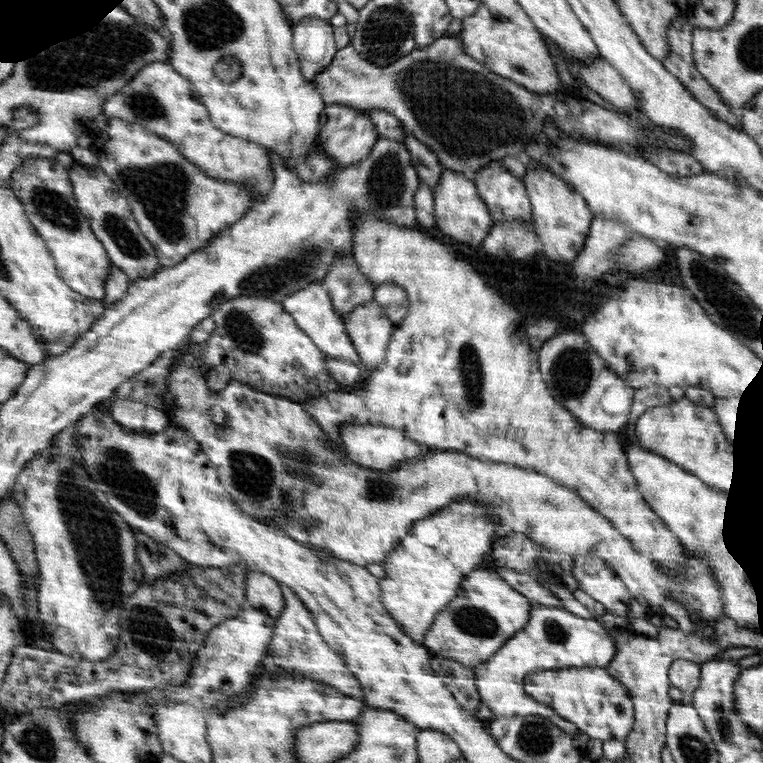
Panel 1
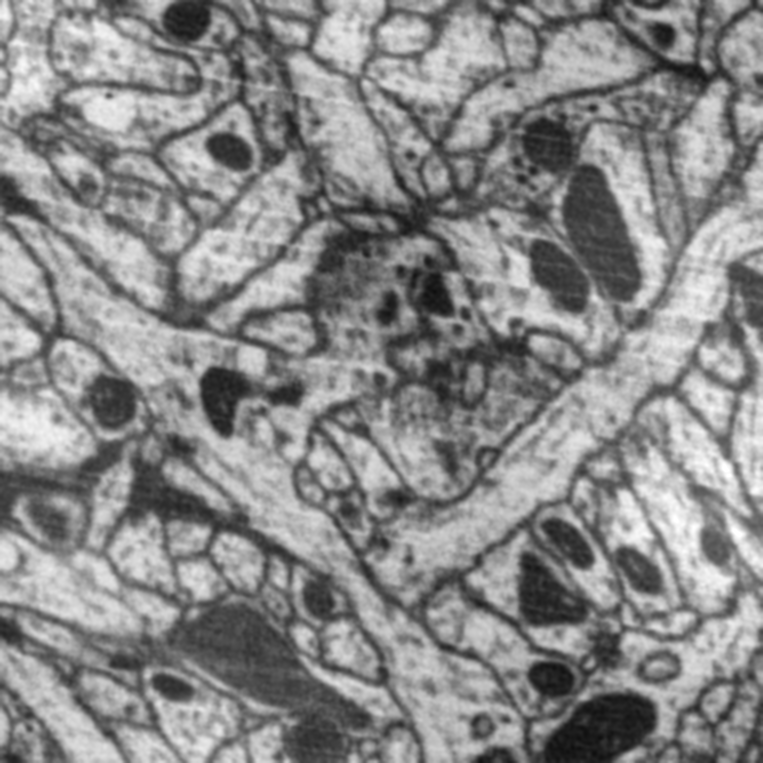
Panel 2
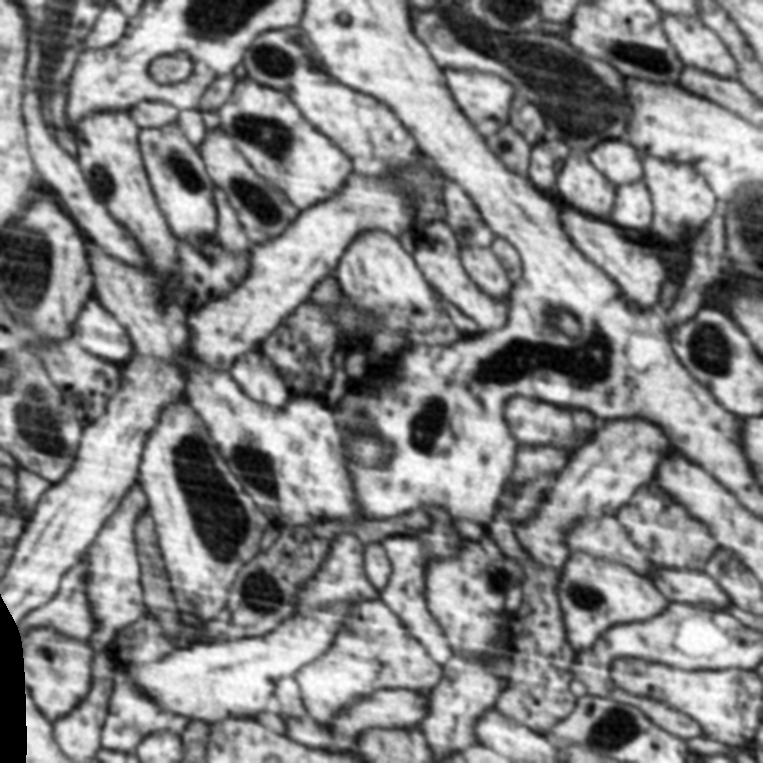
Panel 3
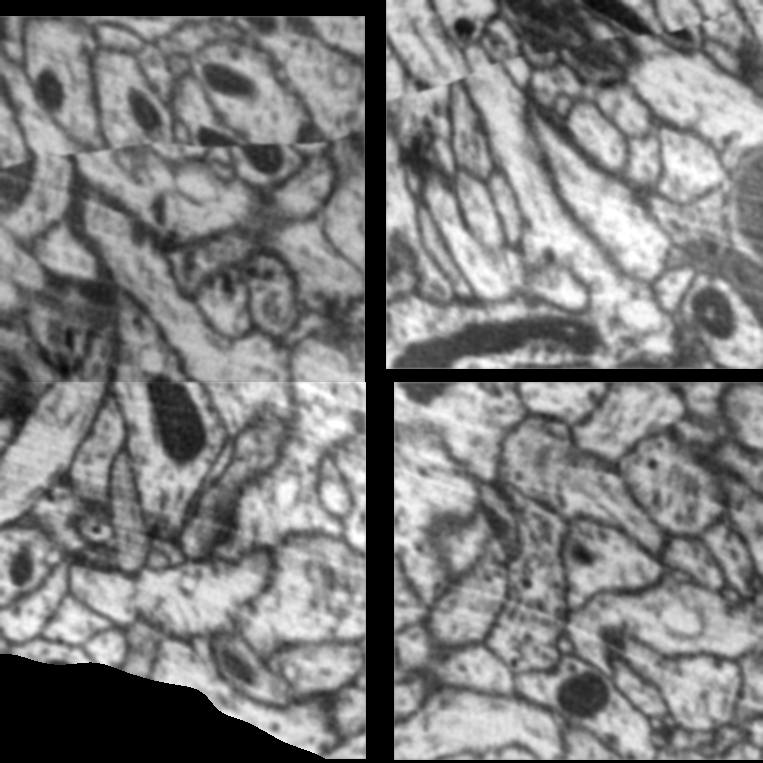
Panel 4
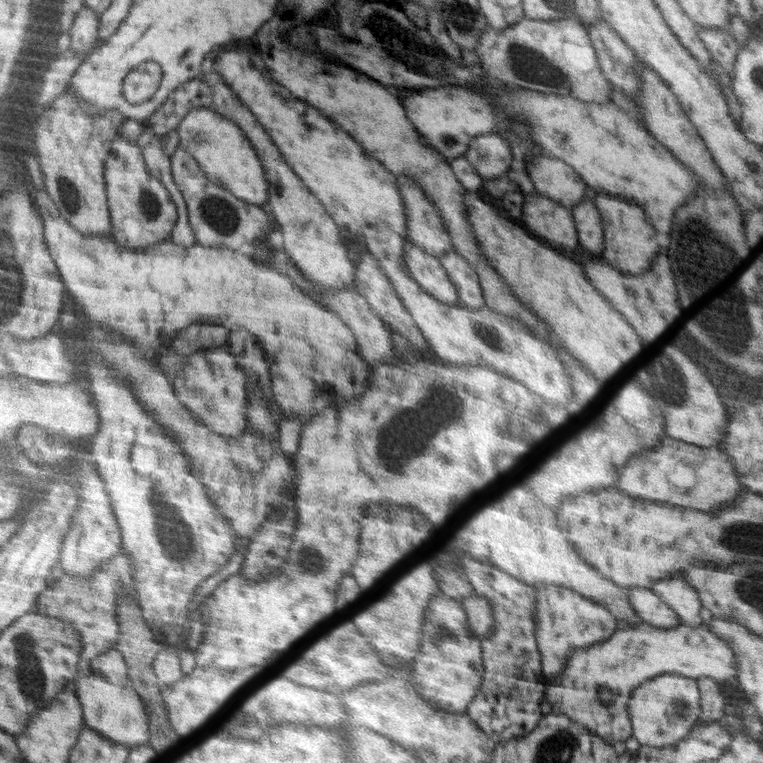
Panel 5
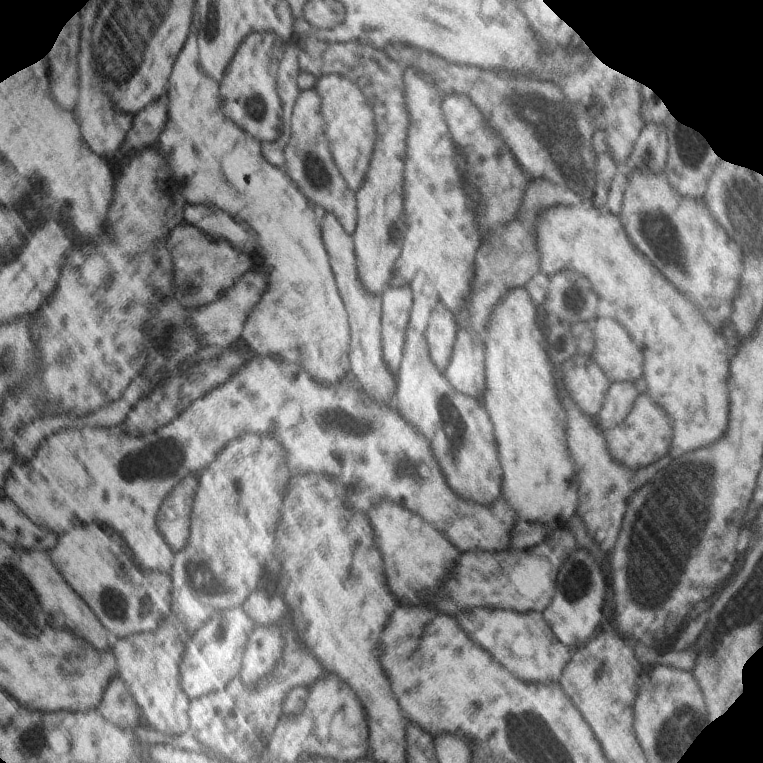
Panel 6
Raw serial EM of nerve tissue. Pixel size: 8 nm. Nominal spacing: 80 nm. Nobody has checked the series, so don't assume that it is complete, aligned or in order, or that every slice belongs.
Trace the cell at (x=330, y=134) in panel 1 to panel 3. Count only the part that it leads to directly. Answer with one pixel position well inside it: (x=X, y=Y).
(x=486, y=99)

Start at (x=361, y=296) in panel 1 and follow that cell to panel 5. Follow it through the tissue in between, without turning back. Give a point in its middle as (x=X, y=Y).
(x=430, y=235)

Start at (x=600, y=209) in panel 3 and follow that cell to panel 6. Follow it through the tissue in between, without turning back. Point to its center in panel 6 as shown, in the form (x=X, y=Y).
(x=587, y=382)

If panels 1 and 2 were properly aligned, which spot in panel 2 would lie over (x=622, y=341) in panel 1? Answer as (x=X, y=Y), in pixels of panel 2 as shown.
(x=65, y=431)

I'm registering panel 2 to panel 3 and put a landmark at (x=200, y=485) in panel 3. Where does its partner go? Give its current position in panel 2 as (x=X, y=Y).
(x=612, y=252)

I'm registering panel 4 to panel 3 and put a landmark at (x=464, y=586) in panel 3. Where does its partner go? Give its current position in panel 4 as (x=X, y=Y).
(x=457, y=530)

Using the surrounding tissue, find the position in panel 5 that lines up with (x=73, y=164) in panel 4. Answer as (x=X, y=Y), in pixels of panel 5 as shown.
(x=61, y=285)

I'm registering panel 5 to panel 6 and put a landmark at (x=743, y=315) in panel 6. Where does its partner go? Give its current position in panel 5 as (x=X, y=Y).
(x=608, y=66)

